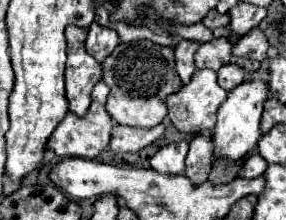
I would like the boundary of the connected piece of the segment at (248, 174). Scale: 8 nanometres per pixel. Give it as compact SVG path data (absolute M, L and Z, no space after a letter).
M253 153L245 159L245 163L241 165L239 169L239 177L245 177L245 179L253 179L253 177L259 177L263 175L267 169L267 161L259 155L259 153Z

